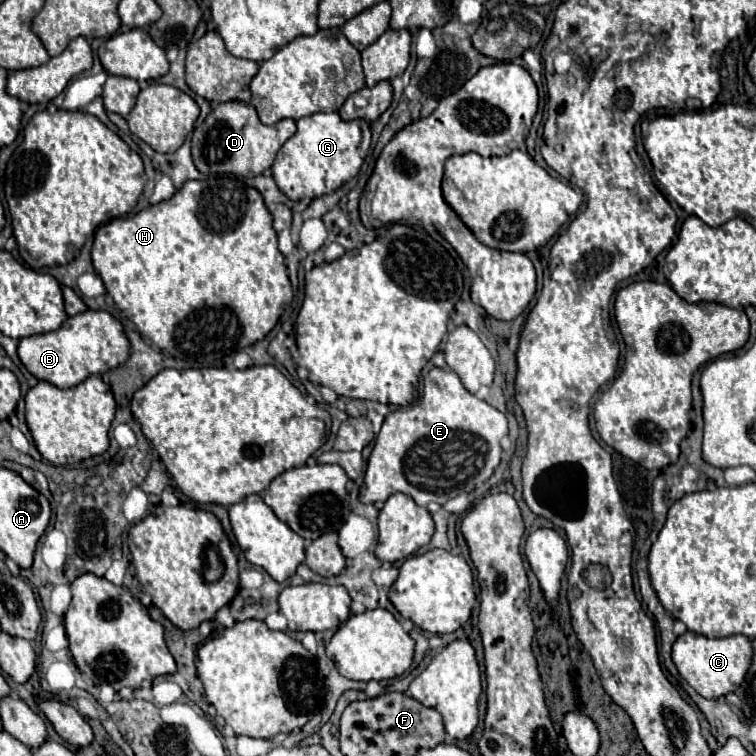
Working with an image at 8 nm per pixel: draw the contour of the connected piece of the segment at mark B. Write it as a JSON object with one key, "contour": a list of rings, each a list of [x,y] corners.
{"contour":[[[87,309],[85,313],[69,317],[57,331],[23,337],[19,341],[17,353],[25,369],[39,381],[69,389],[83,383],[91,375],[103,375],[105,371],[125,363],[129,357],[129,341],[121,323],[107,311]]]}

